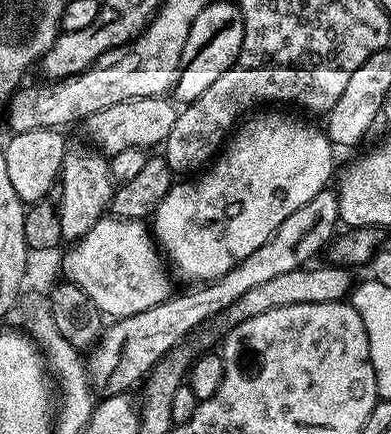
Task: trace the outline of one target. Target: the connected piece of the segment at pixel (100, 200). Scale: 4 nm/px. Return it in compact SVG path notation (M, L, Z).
M71 146L62 162L60 176L62 196L56 199L56 206L60 217L62 237L66 241L73 241L84 233L88 233L88 229L92 229L92 225L96 225L99 219L107 214L110 198L116 190L116 179L110 171L110 159L93 146L85 146Z

